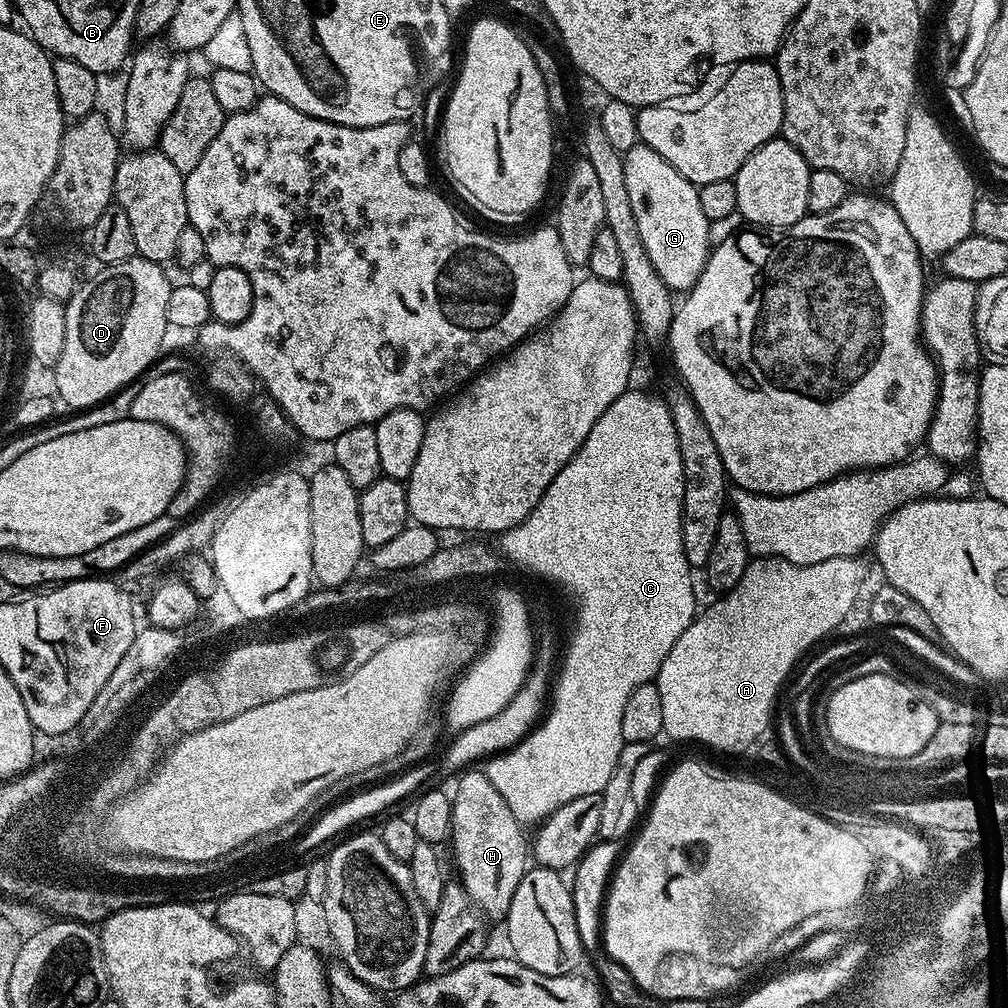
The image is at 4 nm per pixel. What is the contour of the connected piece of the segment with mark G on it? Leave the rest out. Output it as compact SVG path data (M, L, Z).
M635 144L623 157L626 191L630 193L630 206L638 221L638 234L642 234L642 246L646 246L646 254L650 254L650 262L664 285L673 293L687 293L698 282L710 251L710 221L698 203L700 189L678 174L658 150L650 150L650 146Z

